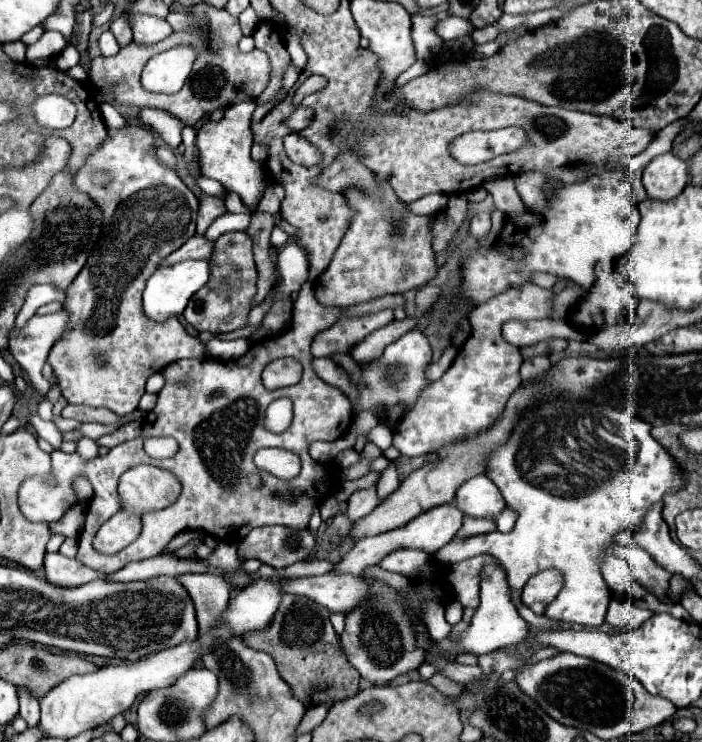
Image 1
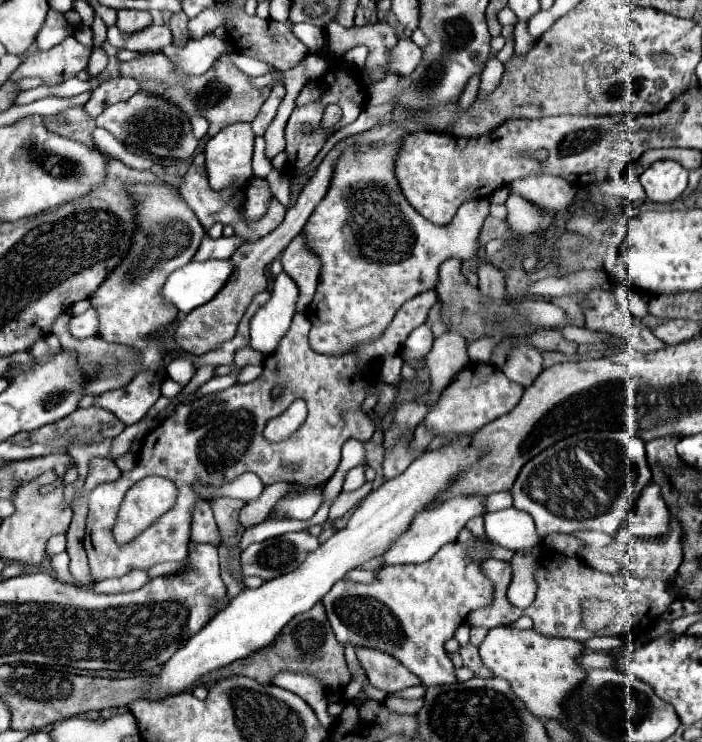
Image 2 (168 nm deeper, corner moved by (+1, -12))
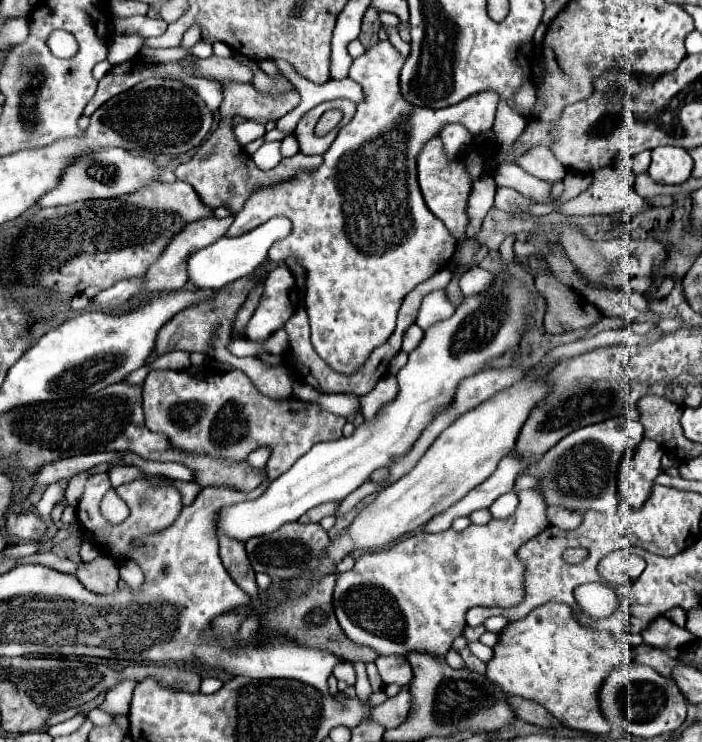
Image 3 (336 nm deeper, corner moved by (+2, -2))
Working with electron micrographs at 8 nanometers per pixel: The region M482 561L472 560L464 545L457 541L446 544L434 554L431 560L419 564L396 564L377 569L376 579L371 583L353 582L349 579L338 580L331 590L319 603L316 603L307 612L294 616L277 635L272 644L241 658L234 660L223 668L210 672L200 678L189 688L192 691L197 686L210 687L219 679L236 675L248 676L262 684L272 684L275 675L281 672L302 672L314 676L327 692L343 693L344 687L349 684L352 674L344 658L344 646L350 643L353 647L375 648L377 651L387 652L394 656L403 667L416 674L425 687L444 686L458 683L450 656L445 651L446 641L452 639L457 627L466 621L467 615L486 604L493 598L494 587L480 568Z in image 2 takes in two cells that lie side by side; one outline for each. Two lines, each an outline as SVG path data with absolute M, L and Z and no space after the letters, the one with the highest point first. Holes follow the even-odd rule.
M456 541L452 544L442 546L442 548L437 551L436 554L434 554L433 558L431 558L431 560L427 560L427 562L422 562L419 564L396 564L381 567L377 569L376 579L371 583L353 582L346 578L338 580L338 582L333 584L331 590L329 590L326 596L323 596L323 599L320 601L325 607L327 621L331 625L332 632L335 633L336 640L340 642L341 645L350 643L353 645L353 647L375 648L377 651L387 652L387 655L394 656L396 660L399 660L400 664L403 664L403 667L407 667L410 672L416 674L416 676L421 679L421 682L425 687L456 684L458 683L455 675L456 668L453 666L454 664L449 658L449 653L445 651L444 645L446 644L446 641L452 639L457 627L466 621L467 615L469 615L472 610L486 606L486 604L490 604L491 599L493 598L494 587L492 582L483 575L480 564L482 564L482 561L472 560L469 557L464 545L459 544Z
M321 601L308 609L307 612L294 616L272 641L272 644L251 653L250 656L234 660L232 664L219 668L215 672L210 672L200 678L188 691L192 691L197 686L210 687L219 679L236 675L248 676L248 678L260 681L262 684L272 684L275 675L281 672L302 672L314 676L329 693L343 693L344 687L349 684L352 674L344 658L344 646L336 640Z

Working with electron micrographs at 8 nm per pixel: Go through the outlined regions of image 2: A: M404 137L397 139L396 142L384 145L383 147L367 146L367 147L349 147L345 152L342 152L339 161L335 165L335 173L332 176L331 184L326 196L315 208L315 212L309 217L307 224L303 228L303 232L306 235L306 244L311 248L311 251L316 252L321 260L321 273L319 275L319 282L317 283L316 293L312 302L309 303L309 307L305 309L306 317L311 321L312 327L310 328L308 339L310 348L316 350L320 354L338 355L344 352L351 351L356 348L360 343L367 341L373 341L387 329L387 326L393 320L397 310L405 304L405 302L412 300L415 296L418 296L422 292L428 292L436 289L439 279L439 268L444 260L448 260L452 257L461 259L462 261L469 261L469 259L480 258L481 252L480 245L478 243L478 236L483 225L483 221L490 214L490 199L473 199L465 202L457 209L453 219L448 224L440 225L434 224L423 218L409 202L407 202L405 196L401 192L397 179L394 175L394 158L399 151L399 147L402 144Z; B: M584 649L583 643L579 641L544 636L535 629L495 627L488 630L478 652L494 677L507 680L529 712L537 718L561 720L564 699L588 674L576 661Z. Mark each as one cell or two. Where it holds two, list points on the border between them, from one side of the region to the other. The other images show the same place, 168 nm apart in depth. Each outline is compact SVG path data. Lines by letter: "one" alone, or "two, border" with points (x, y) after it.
A: one
B: one

